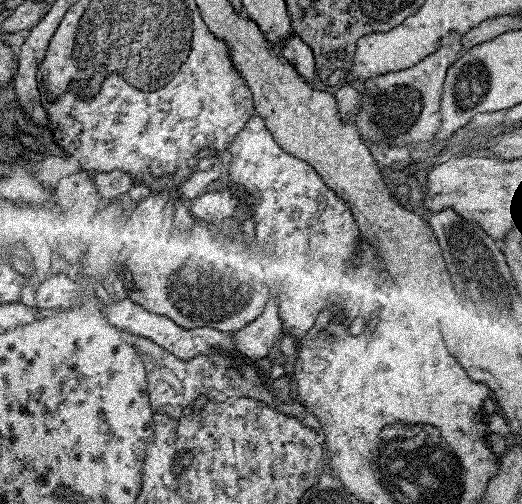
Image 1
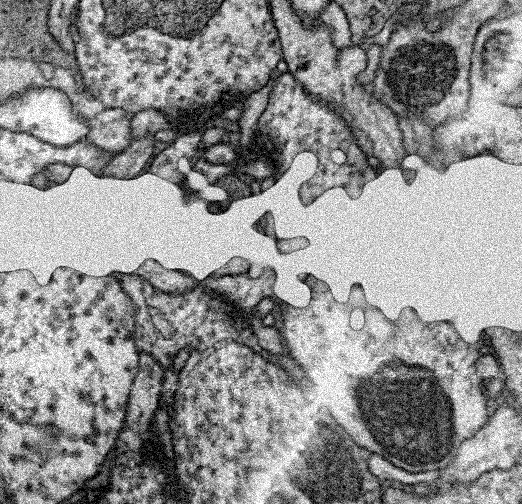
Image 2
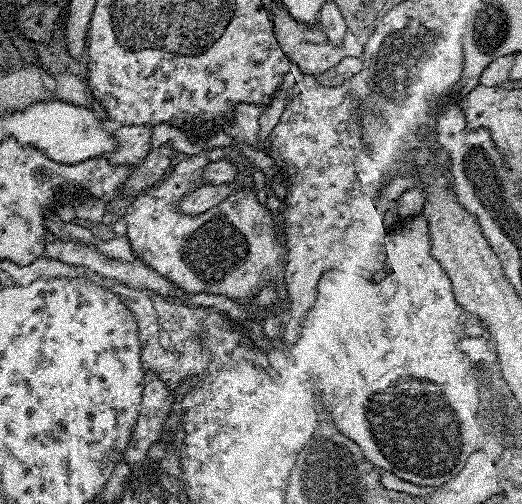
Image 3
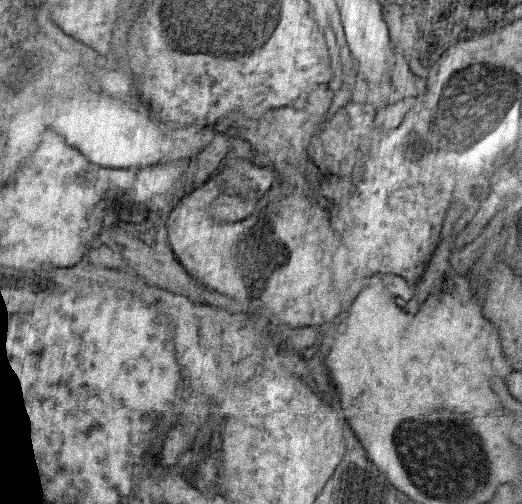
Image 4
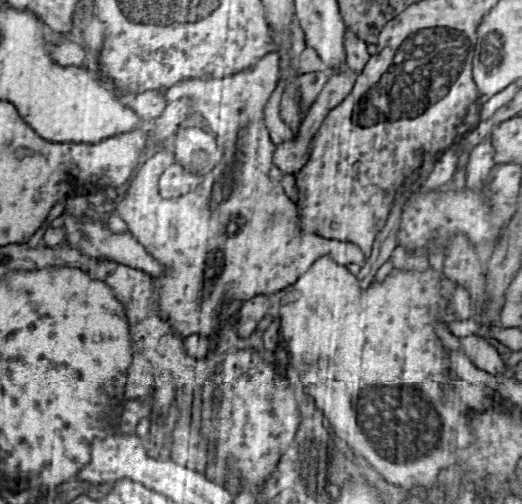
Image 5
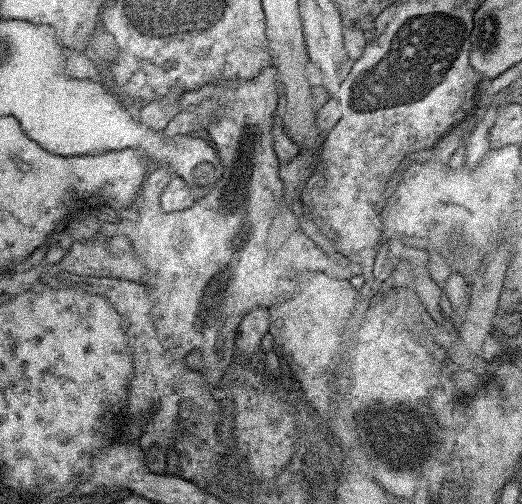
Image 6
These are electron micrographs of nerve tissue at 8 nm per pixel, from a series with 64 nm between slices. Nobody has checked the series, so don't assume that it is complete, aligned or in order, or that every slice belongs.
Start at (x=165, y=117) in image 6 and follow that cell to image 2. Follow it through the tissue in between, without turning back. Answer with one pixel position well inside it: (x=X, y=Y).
(x=110, y=131)

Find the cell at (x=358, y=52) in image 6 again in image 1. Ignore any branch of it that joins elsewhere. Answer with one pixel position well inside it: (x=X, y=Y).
(x=296, y=50)

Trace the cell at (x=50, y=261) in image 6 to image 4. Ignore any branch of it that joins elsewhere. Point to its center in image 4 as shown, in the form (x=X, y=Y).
(x=104, y=258)

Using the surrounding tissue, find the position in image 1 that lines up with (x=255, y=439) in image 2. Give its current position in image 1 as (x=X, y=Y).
(x=271, y=491)

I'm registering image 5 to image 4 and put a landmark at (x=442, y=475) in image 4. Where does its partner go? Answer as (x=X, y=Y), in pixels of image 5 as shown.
(x=401, y=441)

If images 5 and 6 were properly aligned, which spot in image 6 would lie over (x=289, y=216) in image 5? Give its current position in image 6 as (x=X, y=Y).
(x=293, y=230)

